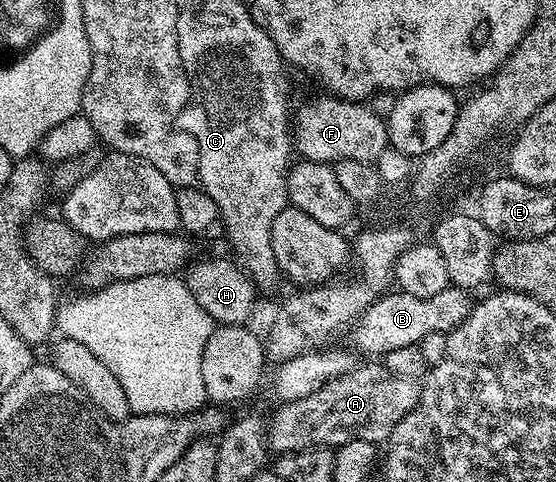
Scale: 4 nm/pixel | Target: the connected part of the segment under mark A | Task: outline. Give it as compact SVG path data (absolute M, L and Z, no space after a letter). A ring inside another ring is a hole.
M361 362L355 370L319 386L319 390L307 394L307 398L281 404L278 412L268 417L267 444L277 454L304 448L336 450L342 444L356 440L381 446L388 441L391 430L407 418L420 397L418 381L391 374L384 363Z

